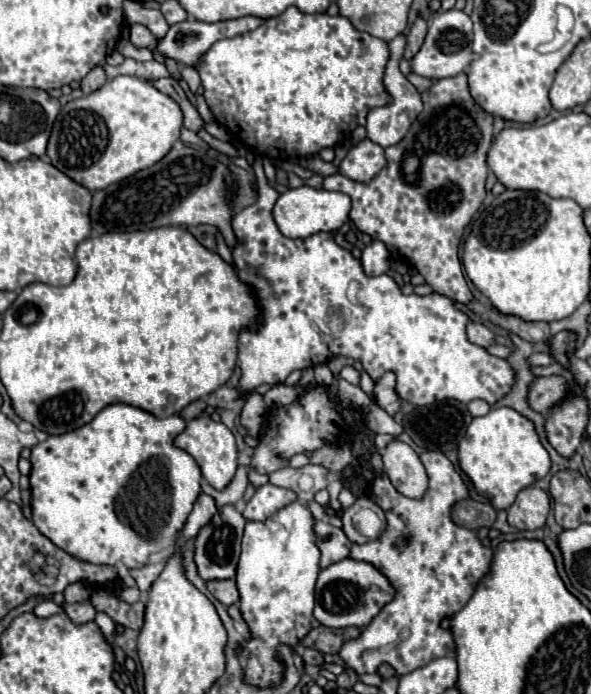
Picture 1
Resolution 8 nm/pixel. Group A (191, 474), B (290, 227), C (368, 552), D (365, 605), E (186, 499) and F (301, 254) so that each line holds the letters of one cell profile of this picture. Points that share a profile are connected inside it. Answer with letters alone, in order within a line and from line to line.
A E
B
C
D
F

